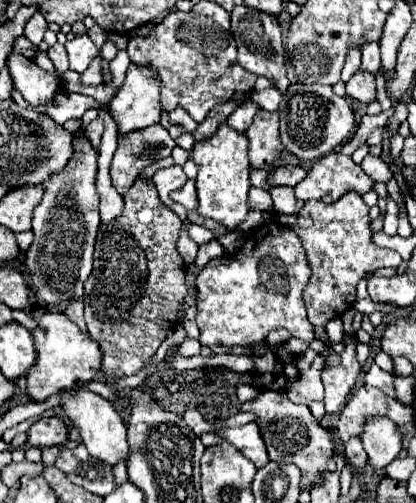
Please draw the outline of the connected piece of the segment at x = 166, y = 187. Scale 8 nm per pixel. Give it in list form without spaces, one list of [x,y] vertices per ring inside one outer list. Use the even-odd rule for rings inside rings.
[[[172,165],[172,167],[166,167],[166,169],[158,169],[158,171],[154,173],[154,177],[152,177],[152,181],[154,181],[156,189],[158,189],[160,199],[162,199],[162,201],[166,203],[166,206],[170,207],[183,222],[187,221],[186,209],[174,203],[169,195],[174,189],[180,189],[180,187],[186,183],[186,179],[188,179],[188,177],[184,175],[184,171],[182,171],[180,165]]]

